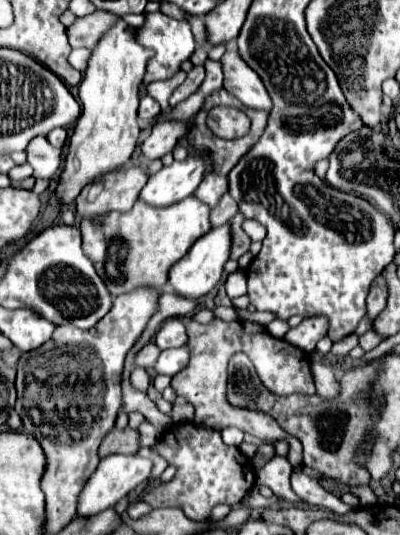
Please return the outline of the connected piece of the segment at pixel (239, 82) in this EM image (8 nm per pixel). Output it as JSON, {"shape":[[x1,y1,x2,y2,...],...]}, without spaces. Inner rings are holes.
{"shape":[[230,47,222,57,224,67,224,89,242,101,242,105,250,109,262,109,270,113,272,101,270,95,260,81,260,77,242,61,238,51]]}

